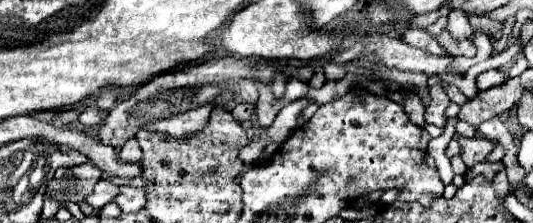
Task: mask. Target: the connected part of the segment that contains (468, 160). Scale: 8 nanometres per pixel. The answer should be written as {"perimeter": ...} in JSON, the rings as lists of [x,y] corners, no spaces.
{"perimeter":[[[460,138],[458,140],[460,146],[462,146],[462,160],[468,168],[472,168],[474,164],[482,162],[492,150],[494,150],[494,144],[486,138]]]}

